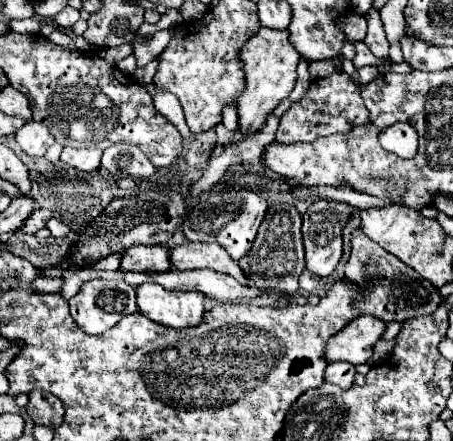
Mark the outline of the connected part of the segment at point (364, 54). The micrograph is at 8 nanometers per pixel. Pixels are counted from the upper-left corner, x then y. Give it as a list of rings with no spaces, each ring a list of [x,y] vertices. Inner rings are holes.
[[[356,42],[354,46],[356,46],[356,56],[354,56],[352,62],[354,62],[356,68],[361,68],[366,65],[379,66],[385,62],[391,62],[390,58],[383,60],[376,58],[374,54],[370,54],[370,50],[364,46],[364,42]]]

